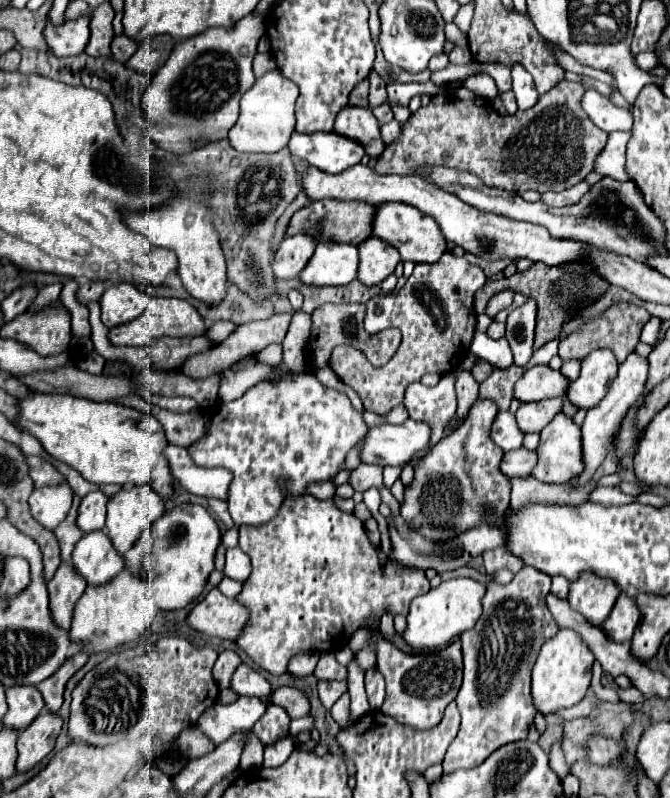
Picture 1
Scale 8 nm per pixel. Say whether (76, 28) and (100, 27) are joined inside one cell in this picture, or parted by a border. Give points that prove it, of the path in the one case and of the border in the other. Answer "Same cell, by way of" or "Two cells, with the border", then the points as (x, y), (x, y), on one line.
Two cells, with the border (85, 52), (87, 43), (89, 43), (90, 39), (90, 13)

